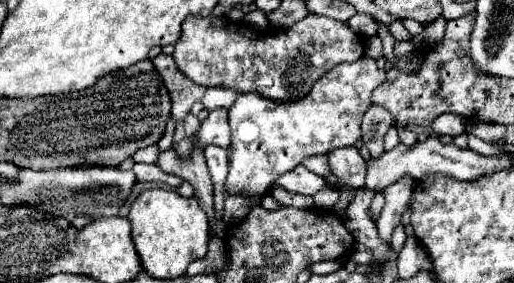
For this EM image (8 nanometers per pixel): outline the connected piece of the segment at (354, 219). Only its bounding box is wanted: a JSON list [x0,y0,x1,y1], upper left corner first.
[345,189,391,261]

